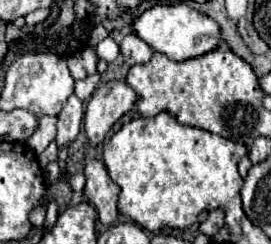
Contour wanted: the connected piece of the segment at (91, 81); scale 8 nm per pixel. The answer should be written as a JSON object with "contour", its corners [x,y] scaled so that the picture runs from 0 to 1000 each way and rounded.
{"contour":[[[347,299],[347,307],[325,307],[317,324],[277,336],[273,381],[288,393],[288,402],[317,414],[336,398],[347,365],[354,365],[362,332],[369,332],[369,307],[362,307],[362,299]]]}

